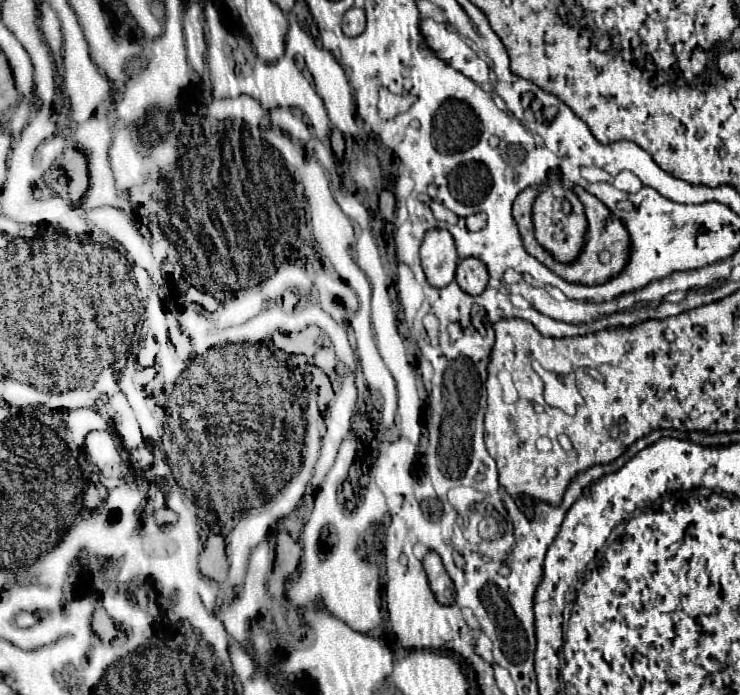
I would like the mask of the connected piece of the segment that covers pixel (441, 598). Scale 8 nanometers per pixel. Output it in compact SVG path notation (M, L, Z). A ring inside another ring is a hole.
M427 551L425 559L423 559L423 567L427 571L427 577L429 577L429 585L431 585L431 591L435 593L437 601L447 605L447 603L453 603L453 597L455 597L455 587L453 587L453 581L449 577L449 573L445 571L443 567L443 561L439 559L439 555L435 551Z

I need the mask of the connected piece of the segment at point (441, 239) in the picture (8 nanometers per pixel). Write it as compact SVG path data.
M447 229L427 231L421 243L421 265L429 283L435 287L449 285L455 277L457 261L453 235Z

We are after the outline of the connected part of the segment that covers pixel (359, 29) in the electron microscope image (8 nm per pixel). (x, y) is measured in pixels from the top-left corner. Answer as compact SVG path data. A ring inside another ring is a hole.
M351 7L345 15L343 15L343 33L347 37L357 37L363 33L365 29L365 11L359 9L359 7Z

